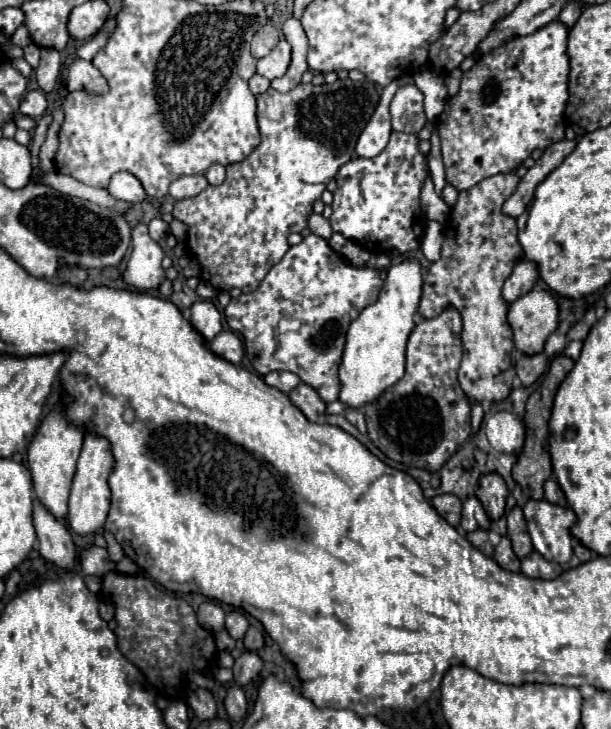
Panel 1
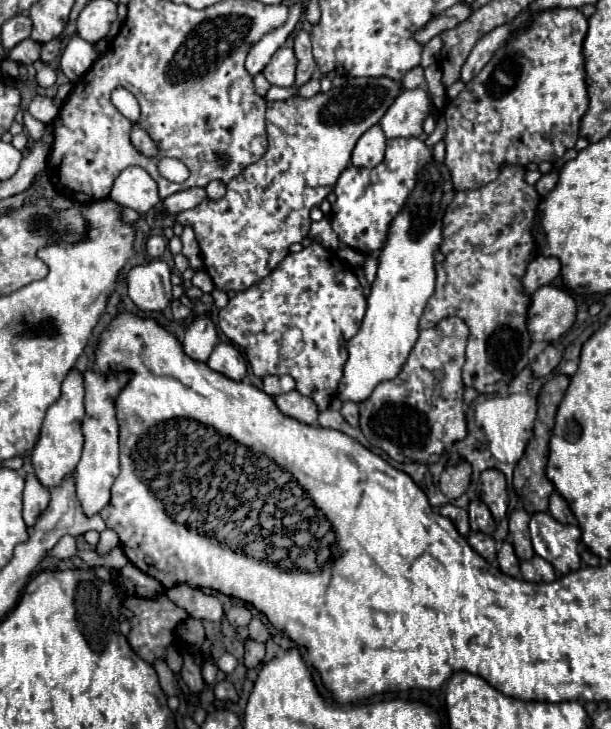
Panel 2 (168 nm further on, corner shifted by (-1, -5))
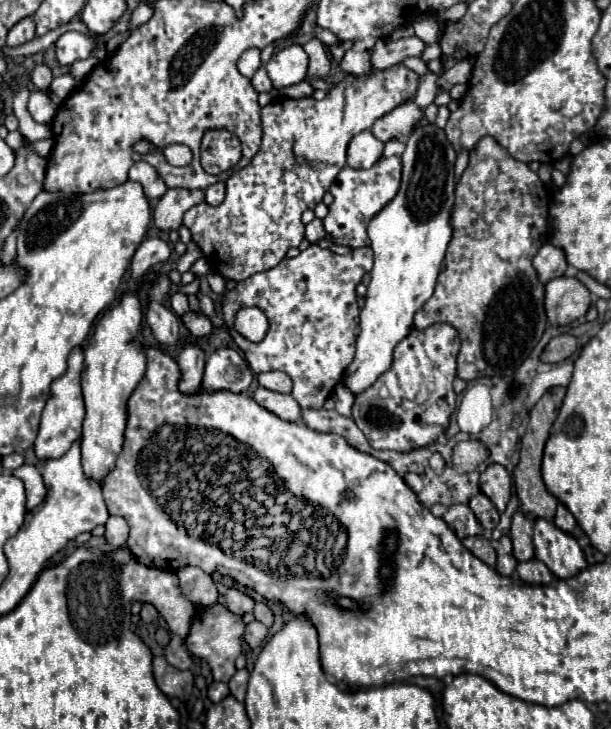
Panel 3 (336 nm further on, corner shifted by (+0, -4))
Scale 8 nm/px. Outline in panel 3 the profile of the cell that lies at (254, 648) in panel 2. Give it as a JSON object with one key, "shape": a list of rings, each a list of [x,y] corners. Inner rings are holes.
{"shape":[[[252,621],[250,625],[246,625],[244,641],[248,643],[248,647],[250,647],[250,649],[256,649],[256,647],[260,647],[260,645],[262,645],[262,641],[266,639],[266,635],[268,635],[268,629],[266,629],[262,623]]]}

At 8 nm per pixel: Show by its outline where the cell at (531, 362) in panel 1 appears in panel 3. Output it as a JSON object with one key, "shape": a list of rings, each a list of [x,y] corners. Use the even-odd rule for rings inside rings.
{"shape":[[[558,335],[546,345],[546,349],[544,349],[540,359],[544,363],[560,363],[560,361],[568,359],[576,351],[576,347],[578,347],[578,339],[576,337],[572,337],[572,335]]]}

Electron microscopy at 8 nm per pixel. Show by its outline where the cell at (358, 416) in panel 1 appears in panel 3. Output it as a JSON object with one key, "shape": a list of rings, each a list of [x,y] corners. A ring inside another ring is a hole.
{"shape":[[[338,383],[334,393],[332,393],[332,399],[336,401],[336,411],[344,417],[350,417],[352,415],[352,405],[354,405],[354,395],[342,385]]]}

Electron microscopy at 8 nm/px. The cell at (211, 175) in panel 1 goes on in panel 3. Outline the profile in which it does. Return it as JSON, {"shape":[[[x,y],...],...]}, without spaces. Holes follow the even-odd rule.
{"shape":[[[222,181],[210,185],[210,187],[206,189],[206,203],[210,203],[210,205],[220,205],[220,203],[224,201],[224,193],[226,193],[226,185],[224,185]]]}

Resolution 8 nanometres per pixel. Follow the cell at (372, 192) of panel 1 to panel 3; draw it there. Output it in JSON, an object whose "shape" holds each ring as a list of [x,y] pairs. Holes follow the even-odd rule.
{"shape":[[[392,139],[386,143],[384,153],[380,157],[380,161],[376,165],[372,165],[372,169],[352,169],[352,167],[344,167],[338,177],[334,179],[330,193],[334,195],[334,203],[330,205],[330,213],[322,219],[324,221],[324,229],[328,235],[334,237],[336,243],[340,245],[348,245],[352,249],[356,247],[368,247],[370,239],[366,235],[368,223],[372,221],[372,217],[376,217],[398,193],[400,187],[400,173],[402,173],[402,153],[404,153],[404,141]]]}

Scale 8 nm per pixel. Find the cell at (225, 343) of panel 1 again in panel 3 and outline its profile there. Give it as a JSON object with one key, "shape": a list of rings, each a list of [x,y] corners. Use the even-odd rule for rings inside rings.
{"shape":[[[224,347],[214,351],[206,359],[206,371],[202,383],[208,391],[228,389],[234,393],[242,393],[252,383],[252,371],[238,351]]]}

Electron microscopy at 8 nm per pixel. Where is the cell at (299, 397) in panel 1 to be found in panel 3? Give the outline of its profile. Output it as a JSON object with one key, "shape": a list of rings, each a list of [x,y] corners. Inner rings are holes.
{"shape":[[[258,387],[254,393],[254,399],[258,405],[266,407],[268,411],[272,411],[274,415],[278,415],[284,421],[296,421],[300,423],[302,417],[302,407],[298,405],[298,401],[292,395],[284,395],[284,393],[276,393],[264,387]]]}

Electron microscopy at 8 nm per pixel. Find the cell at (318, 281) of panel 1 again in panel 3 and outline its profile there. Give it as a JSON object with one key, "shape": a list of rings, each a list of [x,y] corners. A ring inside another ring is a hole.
{"shape":[[[312,243],[298,257],[286,257],[270,271],[256,273],[240,281],[224,295],[222,319],[234,343],[246,355],[254,373],[284,371],[294,381],[292,395],[300,407],[322,409],[344,369],[352,363],[358,333],[356,285],[372,269],[372,249],[354,249],[348,255],[336,255]],[[242,307],[258,307],[268,317],[268,333],[260,343],[252,343],[234,329],[236,313]]]}

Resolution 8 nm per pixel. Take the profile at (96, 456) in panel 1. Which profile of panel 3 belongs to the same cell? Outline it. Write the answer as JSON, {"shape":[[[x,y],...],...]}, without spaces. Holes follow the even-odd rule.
{"shape":[[[124,295],[122,301],[104,313],[94,329],[88,347],[84,349],[82,395],[86,403],[86,419],[82,427],[82,469],[84,475],[96,483],[114,469],[116,457],[122,449],[126,429],[126,401],[136,389],[146,371],[144,347],[138,341],[142,321],[142,305],[136,295]]]}

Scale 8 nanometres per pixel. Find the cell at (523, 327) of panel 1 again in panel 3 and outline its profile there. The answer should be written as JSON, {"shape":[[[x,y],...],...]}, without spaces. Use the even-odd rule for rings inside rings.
{"shape":[[[558,277],[546,283],[544,309],[552,325],[570,325],[586,315],[590,307],[588,289],[574,277]]]}

